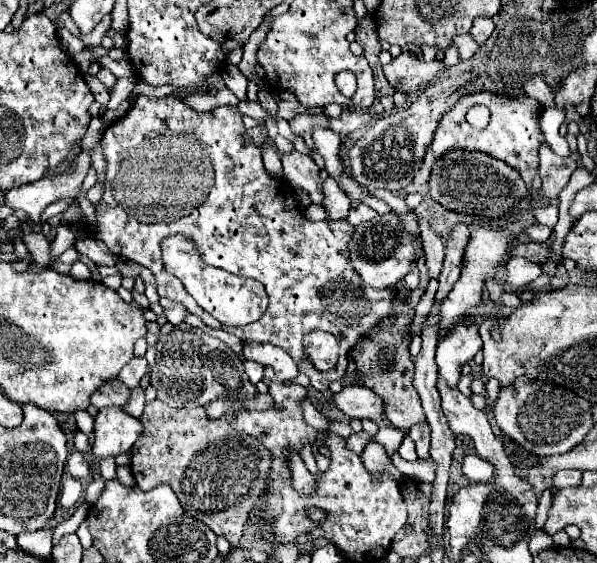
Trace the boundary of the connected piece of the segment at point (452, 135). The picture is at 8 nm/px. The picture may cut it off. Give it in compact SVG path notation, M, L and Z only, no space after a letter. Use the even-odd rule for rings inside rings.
M491 92L461 96L455 102L455 106L439 122L439 128L437 128L435 140L433 140L433 154L435 154L435 158L441 158L441 154L447 154L449 150L483 152L483 154L489 154L493 158L503 160L505 164L513 166L517 172L525 172L529 168L537 170L537 166L539 166L537 150L539 150L539 142L543 142L543 136L539 134L539 112L541 112L541 104L529 96L525 96L525 98L501 98L497 94L491 94ZM475 104L483 104L491 110L491 120L489 120L487 128L483 128L483 130L473 128L465 120L467 110Z

